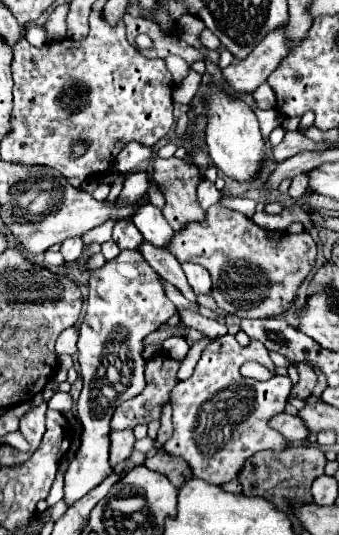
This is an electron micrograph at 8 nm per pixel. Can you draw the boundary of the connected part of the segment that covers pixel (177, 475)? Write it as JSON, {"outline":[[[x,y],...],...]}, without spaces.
{"outline":[[[158,452],[154,458],[144,462],[146,468],[164,474],[176,488],[182,488],[188,480],[192,480],[192,470],[182,462],[182,458],[170,458],[166,452]]]}

